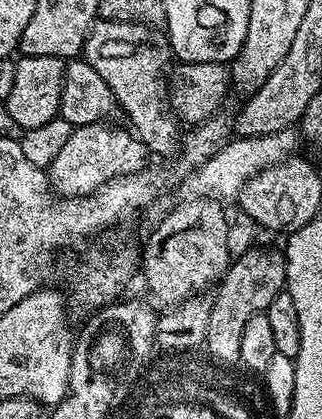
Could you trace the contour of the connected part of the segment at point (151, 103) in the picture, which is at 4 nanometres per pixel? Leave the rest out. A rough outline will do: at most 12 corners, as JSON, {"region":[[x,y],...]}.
{"region":[[99,19],[81,55],[148,152],[173,153],[173,56],[154,24]]}

